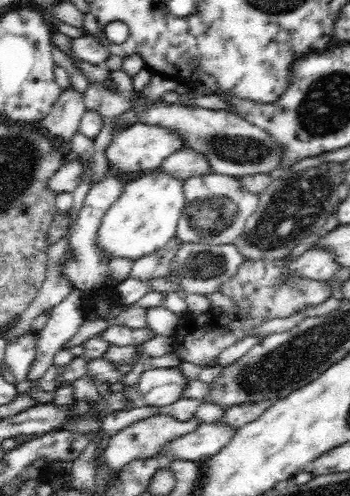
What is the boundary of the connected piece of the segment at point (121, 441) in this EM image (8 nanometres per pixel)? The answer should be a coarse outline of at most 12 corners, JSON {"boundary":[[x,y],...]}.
{"boundary":[[162,414],[131,424],[104,453],[115,471],[162,454],[169,442],[194,433],[196,416]]}

